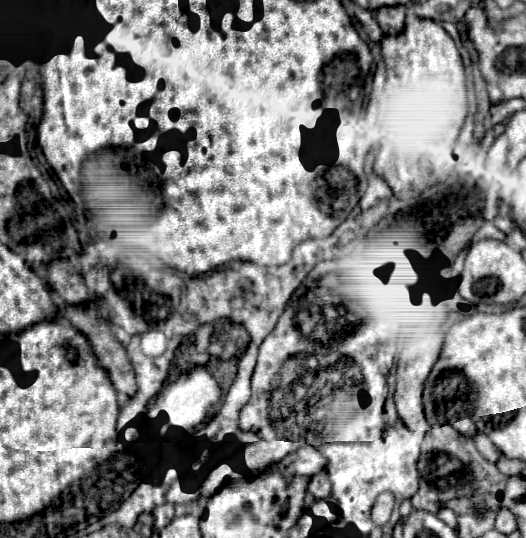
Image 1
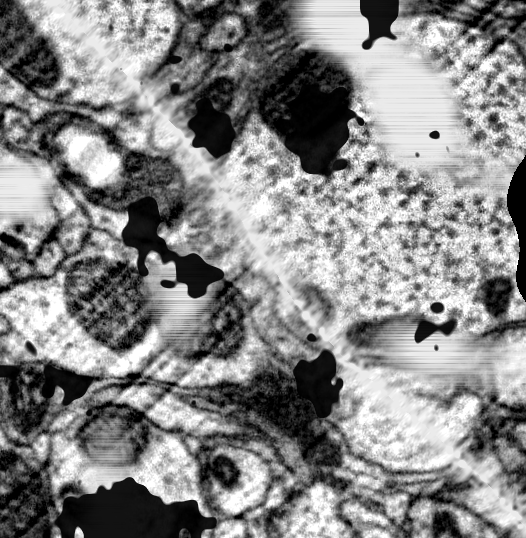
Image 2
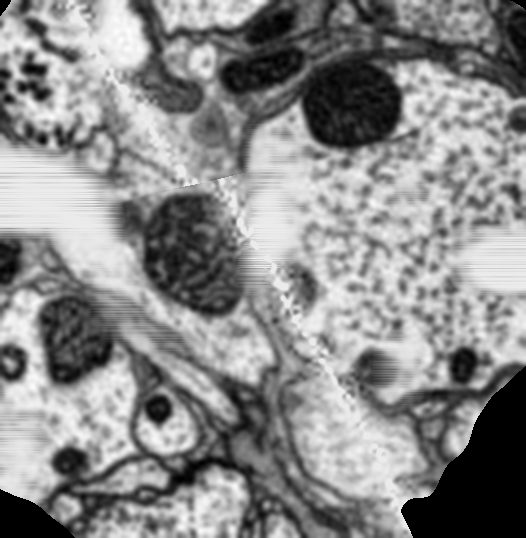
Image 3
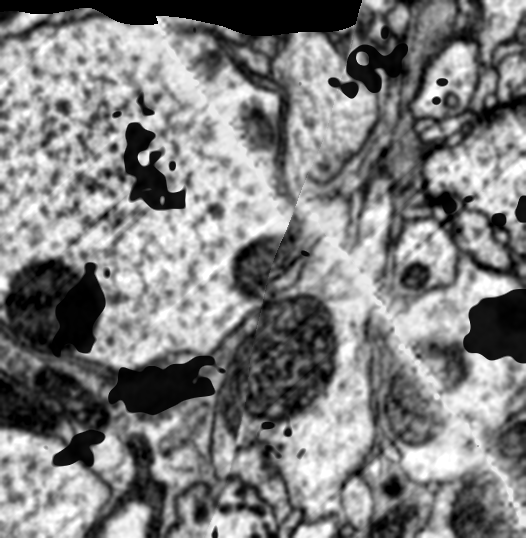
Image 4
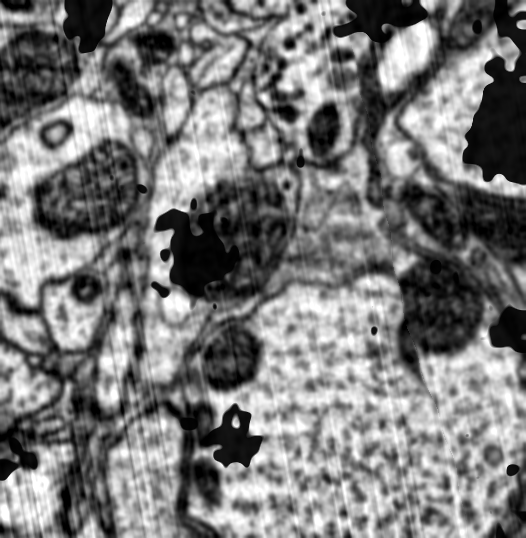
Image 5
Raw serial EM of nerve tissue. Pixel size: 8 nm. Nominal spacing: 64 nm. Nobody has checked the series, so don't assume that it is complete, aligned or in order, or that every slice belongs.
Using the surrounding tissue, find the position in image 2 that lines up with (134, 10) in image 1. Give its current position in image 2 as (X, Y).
(481, 127)

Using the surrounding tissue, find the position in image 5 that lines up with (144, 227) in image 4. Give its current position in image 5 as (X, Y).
(344, 415)

